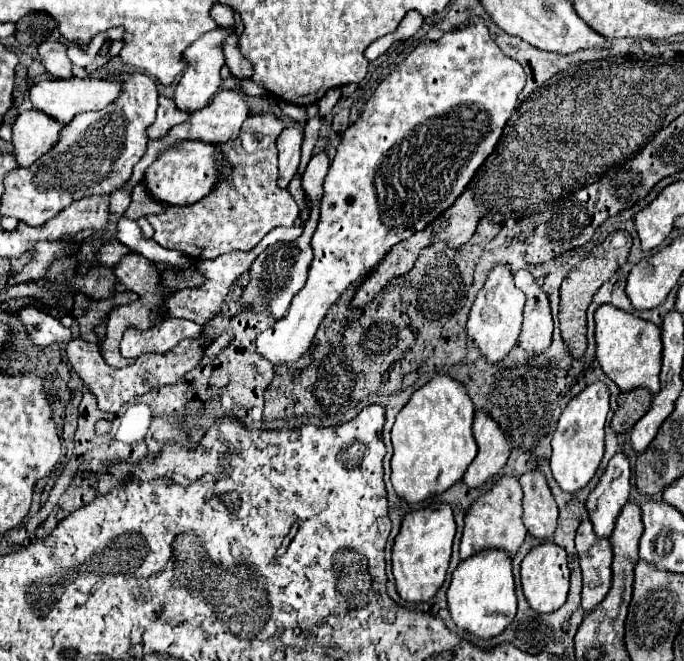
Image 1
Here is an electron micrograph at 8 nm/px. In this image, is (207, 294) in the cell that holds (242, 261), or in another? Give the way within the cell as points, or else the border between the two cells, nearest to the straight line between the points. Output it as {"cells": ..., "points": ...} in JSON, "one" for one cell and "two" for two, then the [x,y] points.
{"cells":"one","points":[[226,281]]}

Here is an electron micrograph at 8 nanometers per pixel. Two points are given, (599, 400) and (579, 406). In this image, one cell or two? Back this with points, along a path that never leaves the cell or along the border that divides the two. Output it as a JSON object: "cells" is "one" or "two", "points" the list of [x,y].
{"cells":"one","points":[[590,406]]}

